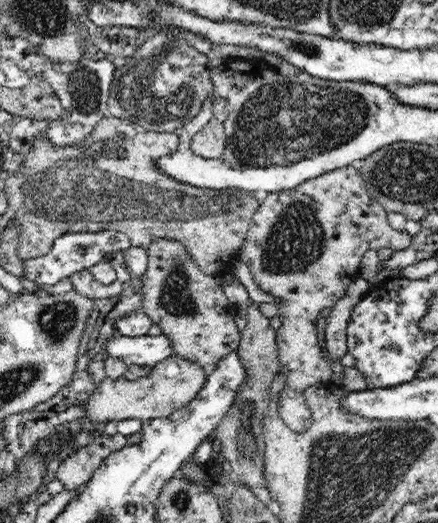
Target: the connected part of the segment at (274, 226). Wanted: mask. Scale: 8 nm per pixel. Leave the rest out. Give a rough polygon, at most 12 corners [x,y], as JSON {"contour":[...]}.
{"contour":[[352,165],[266,194],[241,246],[277,314],[278,411],[333,374],[321,310],[412,242]]}

